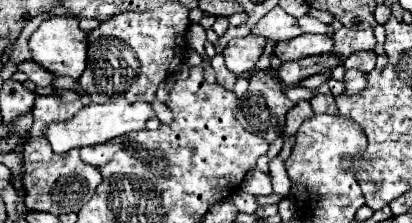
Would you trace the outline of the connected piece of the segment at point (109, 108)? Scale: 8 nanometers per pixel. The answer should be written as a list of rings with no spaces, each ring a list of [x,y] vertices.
[[[110,100],[106,104],[90,102],[72,120],[50,124],[44,130],[44,136],[50,140],[52,150],[56,154],[66,154],[72,148],[82,148],[82,146],[88,146],[88,144],[94,146],[94,144],[102,144],[106,140],[112,140],[112,138],[128,134],[128,132],[144,130],[146,122],[154,116],[156,116],[156,112],[154,112],[150,102],[136,102],[136,104],[128,104],[126,100]]]

